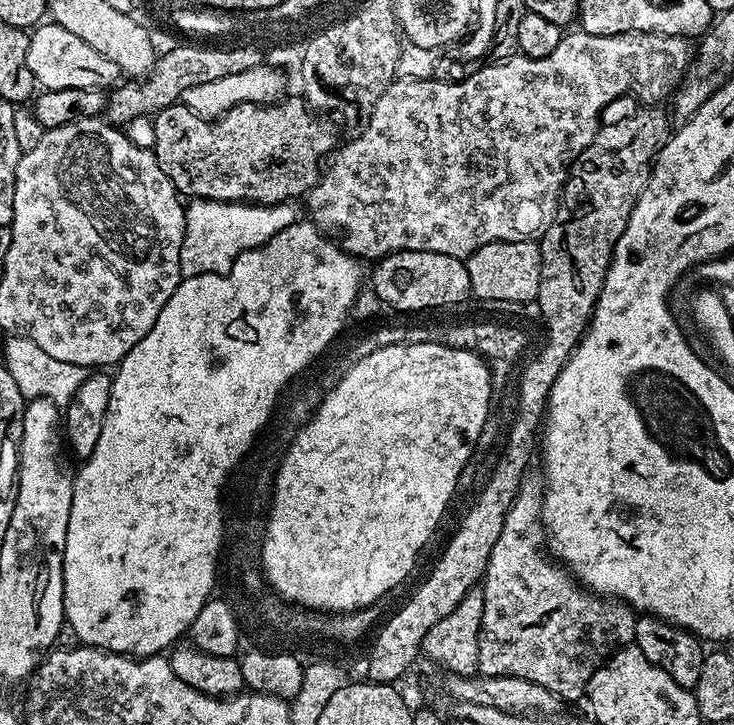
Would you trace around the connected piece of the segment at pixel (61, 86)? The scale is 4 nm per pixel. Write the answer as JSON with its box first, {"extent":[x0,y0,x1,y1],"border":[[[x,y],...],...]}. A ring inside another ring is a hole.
{"extent":[26,22,122,91],"border":[[[51,22],[41,23],[31,29],[26,62],[37,85],[50,91],[69,90],[71,87],[79,90],[83,88],[108,90],[122,76],[119,66],[110,62],[110,58],[98,54],[98,50],[94,50],[90,42],[82,42],[78,34],[70,34],[70,30]]]}

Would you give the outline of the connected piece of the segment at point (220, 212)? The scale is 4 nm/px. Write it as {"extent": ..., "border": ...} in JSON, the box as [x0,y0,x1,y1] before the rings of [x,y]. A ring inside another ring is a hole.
{"extent":[180,198,297,277],"border":[[[192,198],[184,210],[184,241],[180,251],[181,277],[200,276],[204,272],[228,273],[237,256],[266,243],[274,234],[297,223],[297,205],[250,204],[226,200],[201,200]]]}

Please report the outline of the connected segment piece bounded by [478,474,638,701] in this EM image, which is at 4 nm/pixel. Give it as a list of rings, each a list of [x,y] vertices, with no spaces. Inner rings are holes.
[[[525,475],[520,483],[520,492],[506,514],[502,534],[498,534],[494,550],[490,550],[488,568],[484,571],[484,609],[478,646],[479,675],[521,676],[537,682],[564,679],[563,699],[576,700],[579,696],[581,699],[591,676],[609,657],[635,641],[638,613],[623,600],[597,596],[595,592],[588,591],[563,564],[545,551],[546,525],[542,517],[546,484],[539,475],[532,475]]]

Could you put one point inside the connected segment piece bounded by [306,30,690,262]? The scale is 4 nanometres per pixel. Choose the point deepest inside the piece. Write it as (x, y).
(444, 167)

